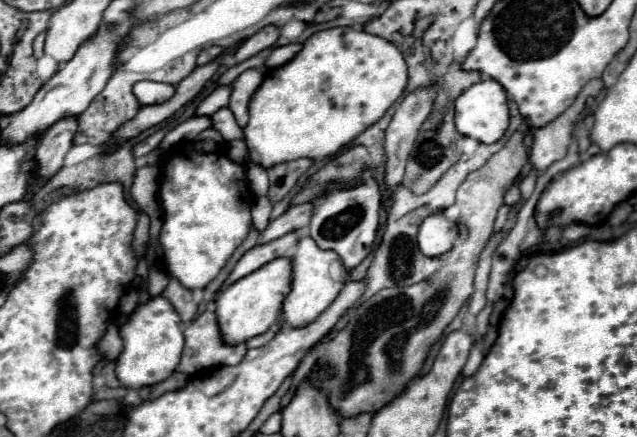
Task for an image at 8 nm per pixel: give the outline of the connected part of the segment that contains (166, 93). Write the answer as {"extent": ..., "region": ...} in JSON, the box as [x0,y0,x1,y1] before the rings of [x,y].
{"extent":[133,81,175,105],"region":[[[139,81],[133,87],[133,91],[141,105],[155,105],[155,103],[167,101],[175,93],[175,85],[157,83],[157,81]]]}

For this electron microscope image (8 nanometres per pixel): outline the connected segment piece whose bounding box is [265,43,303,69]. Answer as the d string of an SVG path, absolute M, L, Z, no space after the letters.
M291 43L291 45L285 45L285 47L277 47L277 49L273 49L271 55L265 59L265 67L267 67L267 69L281 67L281 65L285 65L287 61L291 61L301 49L303 49L301 43Z

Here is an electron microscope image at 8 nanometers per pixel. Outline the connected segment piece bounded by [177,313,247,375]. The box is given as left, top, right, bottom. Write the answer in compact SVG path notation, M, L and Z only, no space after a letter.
M201 313L195 321L183 325L185 349L177 371L197 373L217 365L237 365L247 353L247 345L227 345L221 339L215 313Z

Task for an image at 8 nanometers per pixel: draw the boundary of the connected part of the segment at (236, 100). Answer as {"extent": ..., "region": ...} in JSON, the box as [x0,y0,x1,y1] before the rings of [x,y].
{"extent":[229,69,263,127],"region":[[[259,69],[245,71],[243,75],[239,75],[233,81],[233,95],[231,95],[231,101],[229,101],[229,109],[233,111],[239,127],[247,125],[247,119],[249,119],[247,103],[249,103],[249,97],[253,95],[253,91],[259,87],[261,81],[263,81],[263,73]]]}

